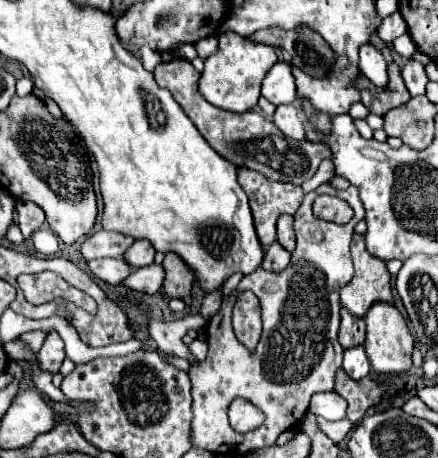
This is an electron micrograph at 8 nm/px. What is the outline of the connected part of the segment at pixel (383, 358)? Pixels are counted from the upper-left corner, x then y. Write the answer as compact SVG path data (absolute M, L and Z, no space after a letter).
M378 304L370 308L370 314L366 314L366 354L376 374L402 374L412 368L412 350L414 350L414 338L406 326L406 320L394 306Z

